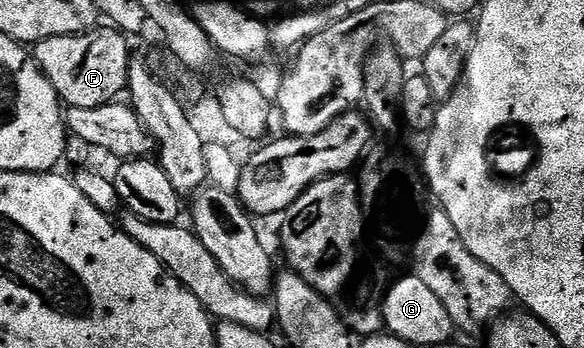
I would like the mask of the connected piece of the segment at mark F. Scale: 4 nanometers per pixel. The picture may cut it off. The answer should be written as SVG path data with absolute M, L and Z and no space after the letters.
M93 28L84 34L50 36L35 43L34 57L65 107L98 108L119 99L128 85L129 39L115 28Z

